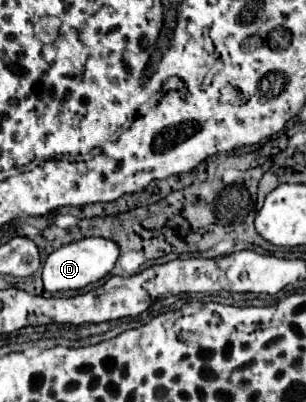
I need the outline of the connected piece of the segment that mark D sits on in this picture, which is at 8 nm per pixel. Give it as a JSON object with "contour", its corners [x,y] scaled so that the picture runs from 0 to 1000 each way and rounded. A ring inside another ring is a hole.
{"contour":[[[271,592],[258,602],[232,602],[219,612],[186,617],[173,632],[154,637],[141,662],[141,711],[154,726],[199,726],[199,721],[265,721],[284,706],[337,697],[363,667],[376,662],[389,637],[389,617],[376,602],[343,592]]]}

